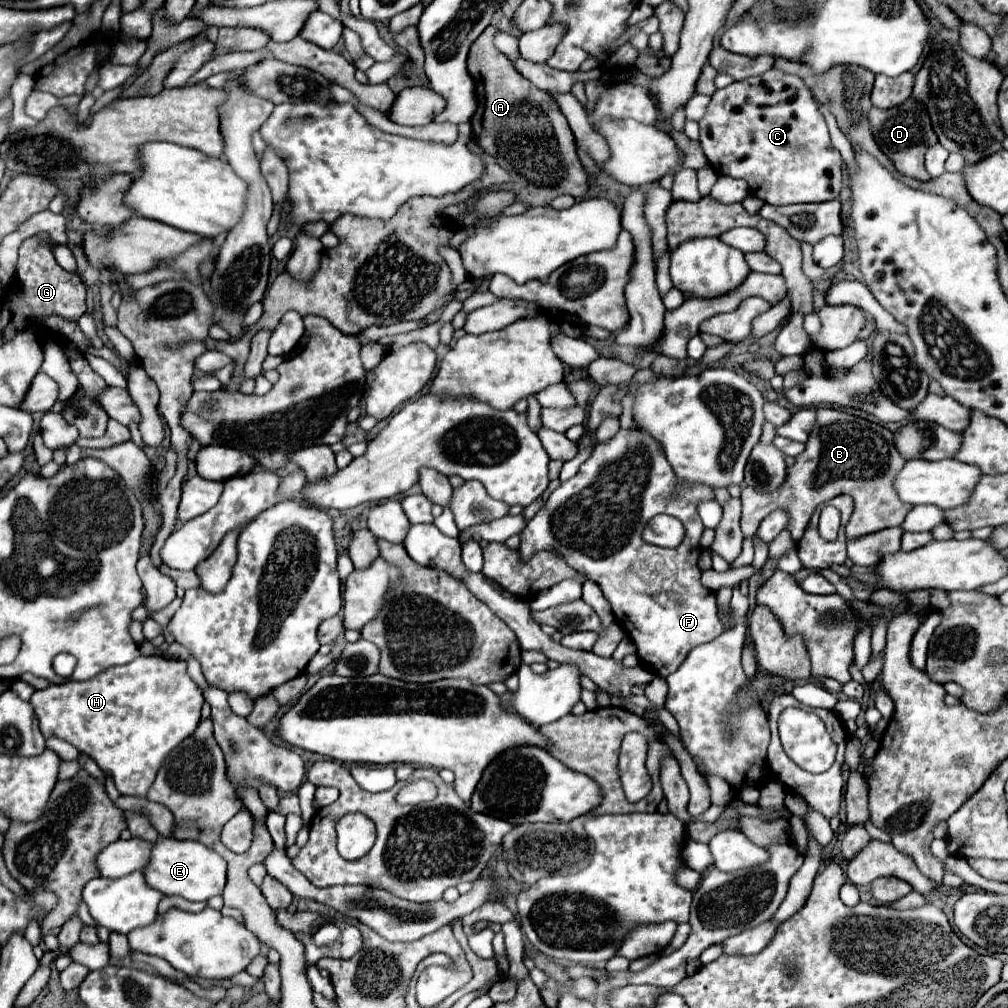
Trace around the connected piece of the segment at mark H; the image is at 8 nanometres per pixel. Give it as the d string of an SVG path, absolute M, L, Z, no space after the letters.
M139 656L85 682L49 684L45 690L35 690L29 702L43 736L55 734L89 754L99 768L111 772L121 794L145 797L161 760L197 728L203 700L201 690L187 674L187 662Z

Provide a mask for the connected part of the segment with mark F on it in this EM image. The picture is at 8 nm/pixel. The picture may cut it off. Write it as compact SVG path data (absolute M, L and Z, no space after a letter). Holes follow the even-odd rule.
M633 426L623 432L621 428L611 440L595 444L591 456L581 464L579 472L567 484L561 484L547 498L545 506L527 524L525 532L521 532L519 552L523 560L529 560L529 556L535 554L537 550L557 550L571 568L597 582L613 608L617 624L629 634L629 640L637 646L639 660L645 662L645 666L649 666L651 672L665 678L683 664L685 656L689 656L689 652L695 646L707 644L727 630L717 614L715 592L707 590L701 584L699 580L701 570L697 566L701 554L699 540L705 530L697 514L697 504L701 500L714 498L712 488L701 484L687 486L673 476L673 470L669 468L661 444L647 430ZM674 491L681 491L681 493L674 497ZM657 514L669 514L681 520L685 526L685 538L677 548L659 548L647 544L647 552L651 556L649 558L645 556L645 552L641 552L641 546L645 546L641 544L643 540L641 534L645 524Z

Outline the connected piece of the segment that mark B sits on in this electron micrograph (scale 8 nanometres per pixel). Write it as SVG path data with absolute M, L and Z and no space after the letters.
M833 408L817 410L817 420L805 444L805 450L795 458L795 464L787 468L785 482L771 494L757 494L749 486L743 488L741 530L744 538L753 536L761 520L771 512L785 510L789 514L787 530L791 538L799 542L815 508L839 494L849 494L855 500L853 516L847 522L849 538L857 538L861 534L885 530L891 526L901 526L905 514L913 508L911 504L901 502L897 492L893 492L893 476L897 476L903 464L905 460L897 452L889 428Z

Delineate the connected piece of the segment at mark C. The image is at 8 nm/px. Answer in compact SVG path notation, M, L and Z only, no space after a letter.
M769 70L761 76L751 76L717 90L711 96L705 116L699 120L701 148L717 174L745 178L751 194L773 206L805 204L801 200L827 202L839 198L841 192L841 154L831 146L829 130L811 90L799 76L789 76L781 70Z

